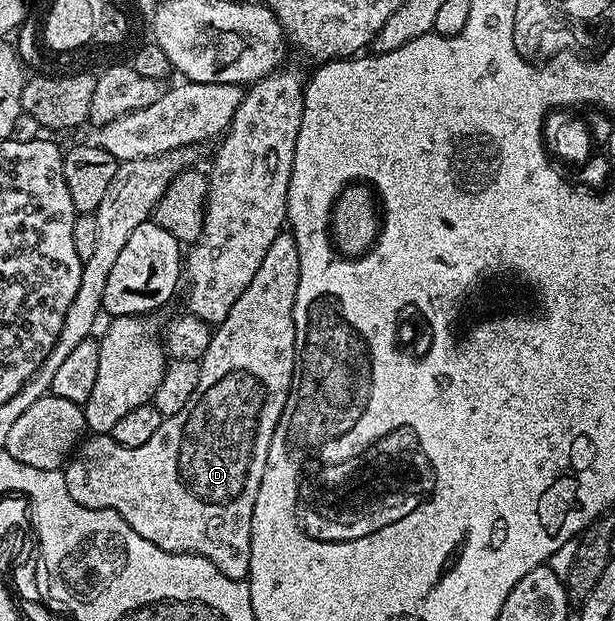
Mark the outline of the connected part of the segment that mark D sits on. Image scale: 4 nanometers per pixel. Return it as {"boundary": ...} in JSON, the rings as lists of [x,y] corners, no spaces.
{"boundary":[[[283,232],[276,236],[276,240],[272,240],[272,245],[268,247],[268,252],[264,255],[260,268],[256,268],[256,276],[252,276],[252,284],[248,284],[248,288],[244,290],[240,300],[236,300],[236,304],[232,304],[232,312],[228,312],[228,316],[224,316],[224,320],[217,323],[216,329],[211,333],[208,348],[200,360],[202,368],[200,384],[196,388],[196,392],[192,392],[192,400],[188,400],[188,404],[184,404],[184,408],[180,408],[180,412],[176,412],[174,418],[163,418],[160,428],[152,435],[152,440],[140,444],[140,448],[124,448],[109,434],[87,437],[73,451],[72,457],[64,466],[66,487],[72,500],[76,500],[76,504],[87,506],[93,510],[115,510],[133,530],[140,532],[140,536],[144,536],[144,540],[152,540],[152,544],[156,544],[156,548],[164,548],[173,554],[199,554],[212,564],[216,564],[216,568],[220,568],[220,572],[224,572],[224,576],[239,580],[245,579],[250,573],[252,512],[256,504],[256,496],[260,492],[260,480],[264,480],[270,441],[278,427],[278,418],[286,407],[286,396],[290,393],[290,385],[294,383],[296,365],[294,301],[296,300],[296,288],[299,284],[300,260],[296,252],[296,240],[293,234]]]}

